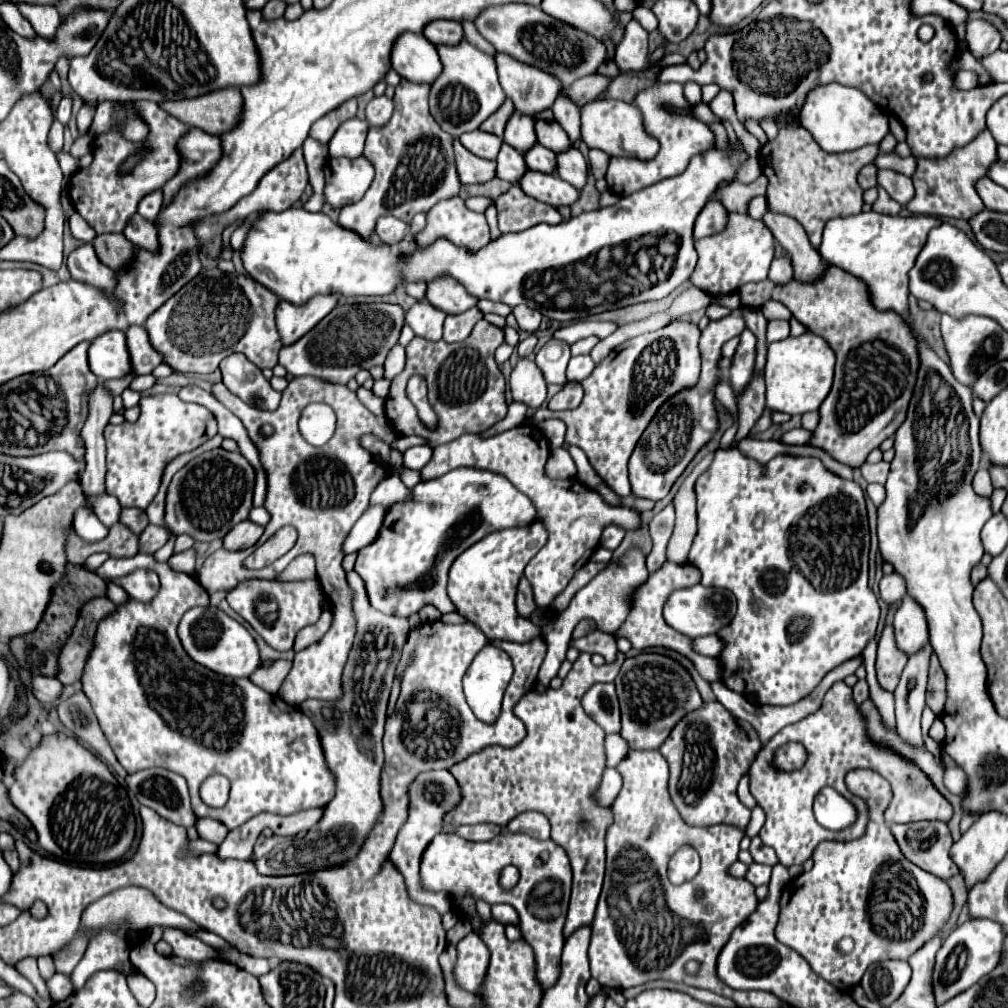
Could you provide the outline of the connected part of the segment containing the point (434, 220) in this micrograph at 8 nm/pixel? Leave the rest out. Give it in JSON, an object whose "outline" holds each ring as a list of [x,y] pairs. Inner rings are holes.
{"outline":[[[452,197],[428,211],[428,223],[416,237],[418,243],[432,243],[438,237],[446,237],[456,245],[466,245],[476,251],[490,241],[490,231],[482,213],[466,209],[460,197]]]}

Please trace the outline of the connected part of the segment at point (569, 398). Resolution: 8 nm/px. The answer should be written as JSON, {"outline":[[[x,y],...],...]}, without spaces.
{"outline":[[[566,383],[550,401],[548,409],[560,411],[560,409],[576,409],[582,403],[582,385],[580,383]]]}

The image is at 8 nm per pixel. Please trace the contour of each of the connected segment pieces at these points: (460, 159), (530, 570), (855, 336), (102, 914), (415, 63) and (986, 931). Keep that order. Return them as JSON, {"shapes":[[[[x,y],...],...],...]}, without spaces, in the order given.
{"shapes":[[[[458,139],[454,141],[454,153],[456,153],[458,175],[464,185],[486,183],[496,177],[496,161],[488,161],[488,159],[472,155],[468,149],[462,147],[462,143],[458,143]]],[[[518,425],[514,429],[502,431],[492,437],[482,437],[480,433],[466,433],[446,445],[436,447],[432,461],[422,469],[422,481],[440,477],[456,467],[490,469],[508,477],[508,481],[516,489],[524,491],[524,495],[528,495],[534,501],[538,519],[546,523],[546,529],[550,529],[548,543],[542,547],[542,551],[538,551],[538,555],[526,565],[524,571],[526,577],[530,579],[530,585],[534,589],[534,601],[540,609],[550,607],[552,597],[556,597],[574,577],[576,565],[578,563],[584,565],[590,559],[590,555],[598,547],[604,527],[618,523],[616,515],[620,515],[620,527],[628,527],[628,523],[642,521],[638,511],[608,505],[600,493],[588,489],[578,479],[566,479],[566,481],[546,479],[544,465],[548,455],[550,455],[550,445],[544,433],[534,425]]],[[[830,265],[828,271],[822,275],[822,279],[816,283],[798,283],[792,279],[788,285],[778,287],[766,279],[766,281],[748,283],[746,287],[742,287],[740,297],[742,297],[744,307],[756,307],[756,309],[766,299],[782,301],[792,311],[792,315],[808,327],[808,331],[822,335],[834,347],[834,351],[836,351],[834,385],[832,385],[830,395],[826,397],[826,401],[820,407],[820,423],[818,423],[810,443],[826,449],[842,463],[848,463],[852,467],[862,465],[866,461],[866,455],[870,453],[870,449],[880,447],[880,443],[884,439],[892,437],[896,433],[896,429],[906,419],[908,403],[912,399],[918,369],[920,369],[918,339],[916,339],[914,331],[910,329],[910,325],[896,311],[880,311],[872,303],[868,285],[862,279],[858,279],[834,265]]],[[[144,887],[118,889],[110,895],[98,899],[90,907],[86,907],[84,917],[82,917],[84,927],[100,927],[100,925],[106,925],[106,923],[116,923],[116,921],[130,921],[134,927],[140,927],[140,929],[148,929],[148,927],[154,927],[154,925],[178,925],[178,927],[188,929],[188,931],[198,931],[200,929],[192,919],[188,919],[180,911],[174,911],[174,909],[166,907],[164,903],[160,903],[160,899],[152,891],[148,891]]],[[[404,35],[394,43],[392,69],[408,81],[432,85],[444,67],[434,43],[424,35]]],[[[970,919],[964,925],[956,927],[946,941],[942,943],[938,955],[936,955],[936,969],[934,969],[934,995],[938,999],[938,1005],[942,1005],[946,999],[966,991],[972,987],[980,977],[988,975],[1002,957],[1002,945],[1006,939],[1006,931],[1000,923],[990,919]]]]}

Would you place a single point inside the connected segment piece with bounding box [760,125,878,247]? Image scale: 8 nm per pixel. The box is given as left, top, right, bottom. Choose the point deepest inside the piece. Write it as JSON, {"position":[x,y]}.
{"position":[812,186]}

